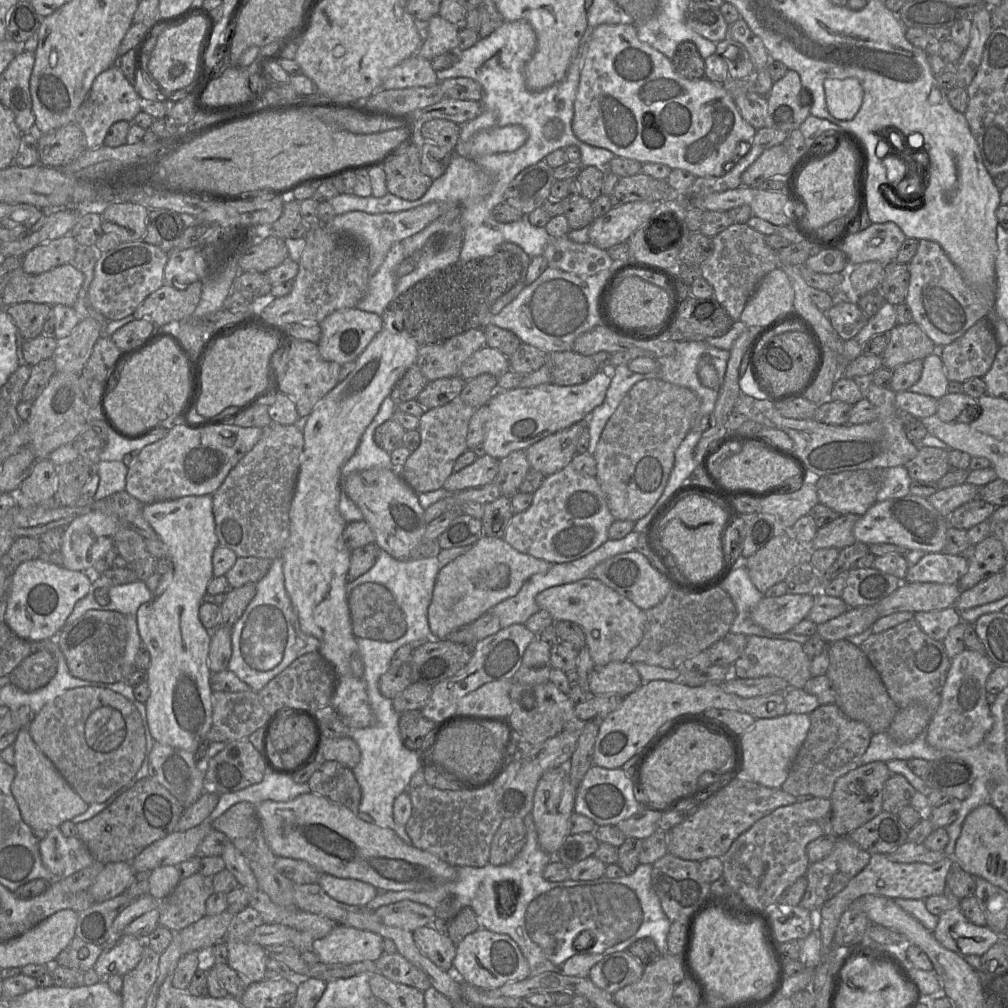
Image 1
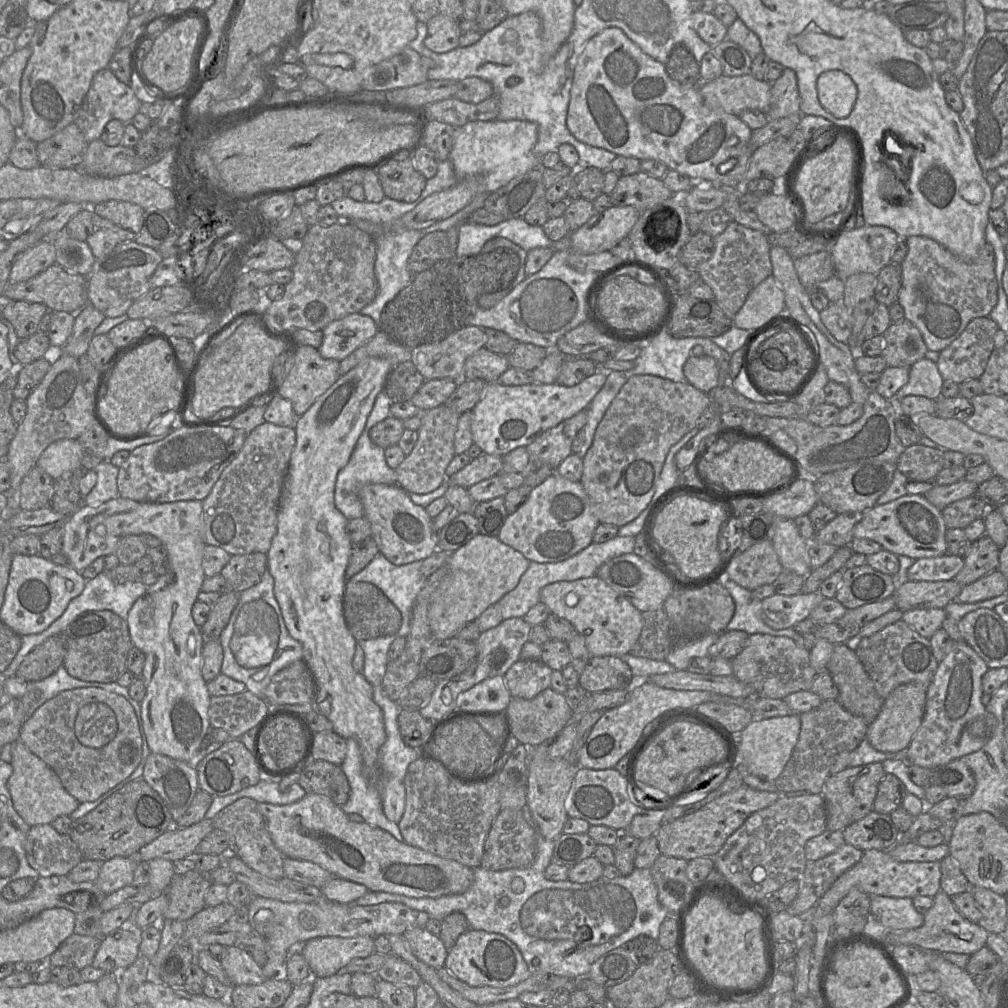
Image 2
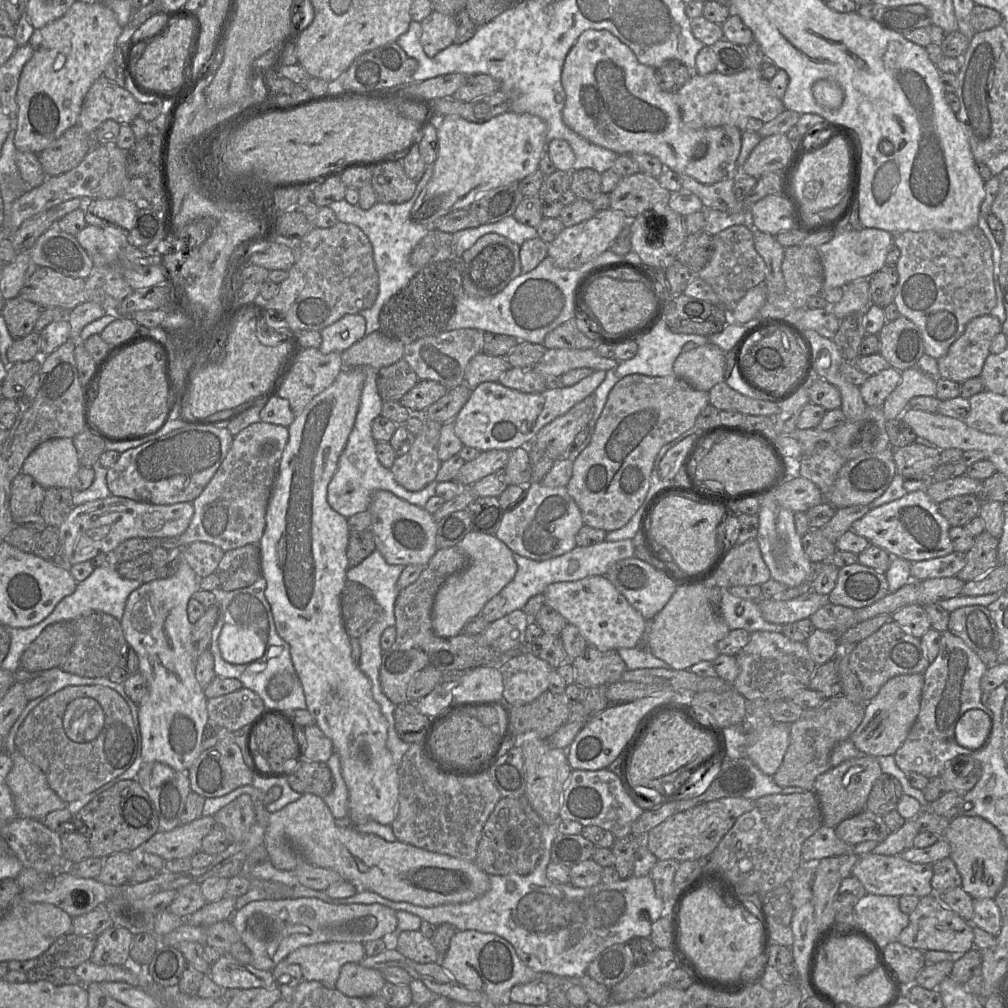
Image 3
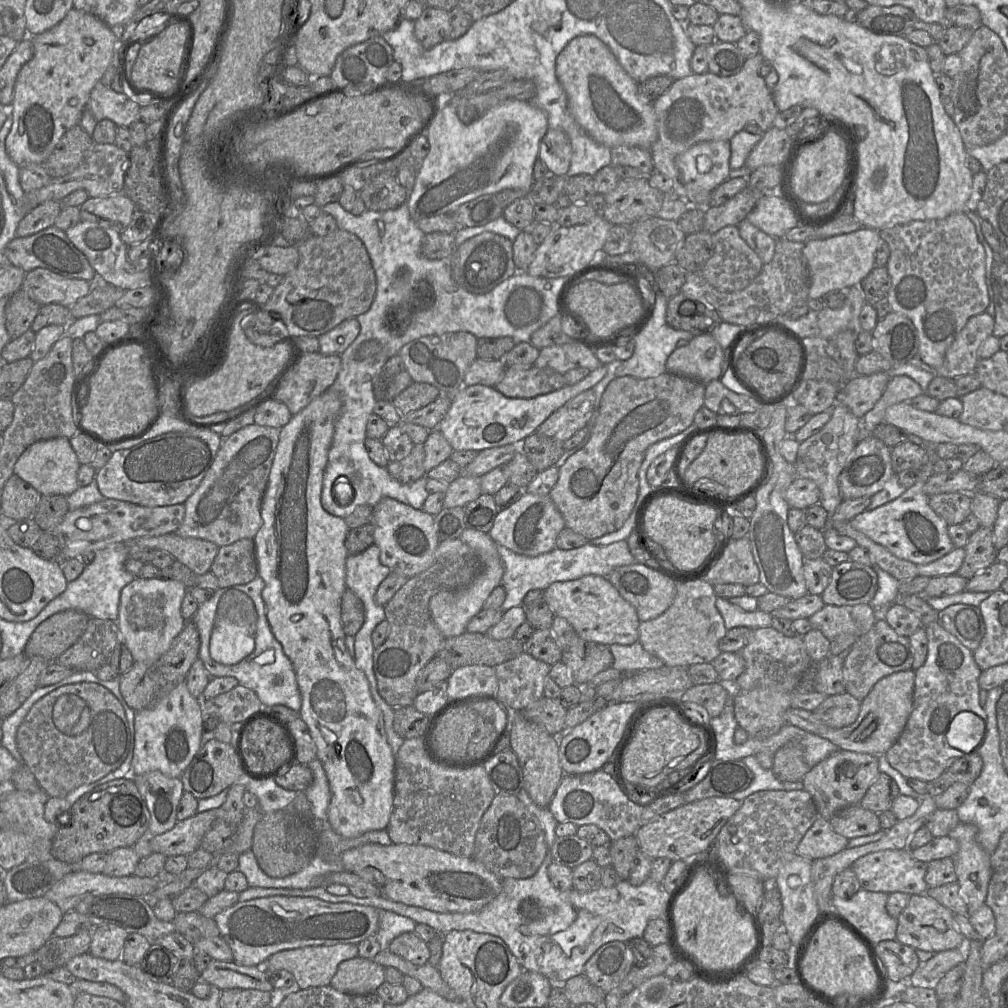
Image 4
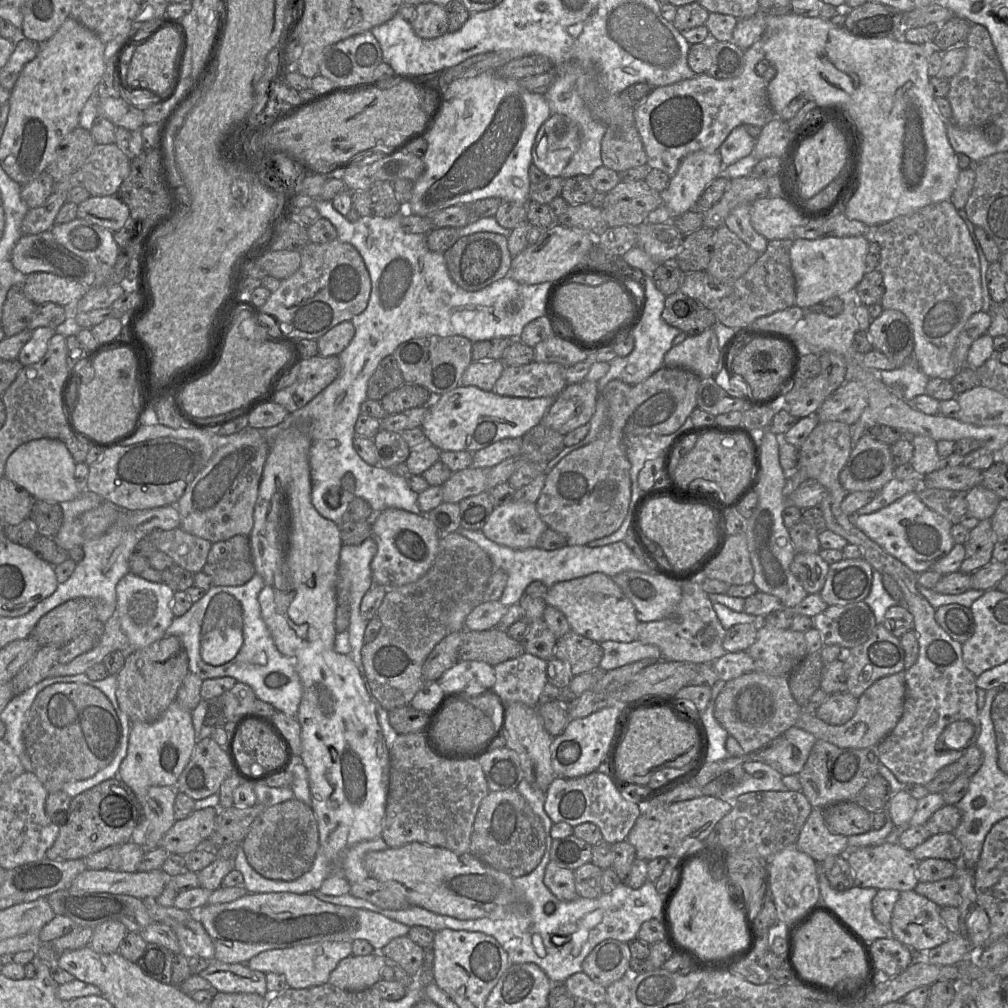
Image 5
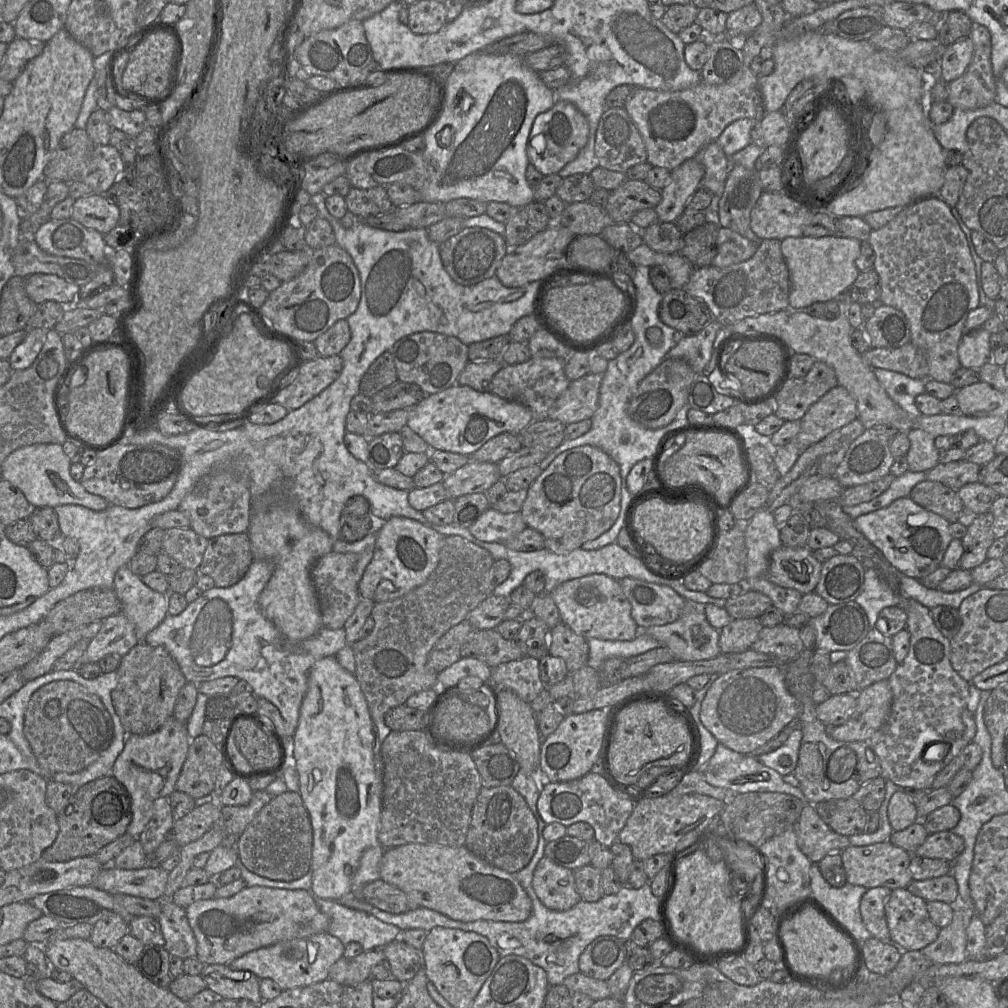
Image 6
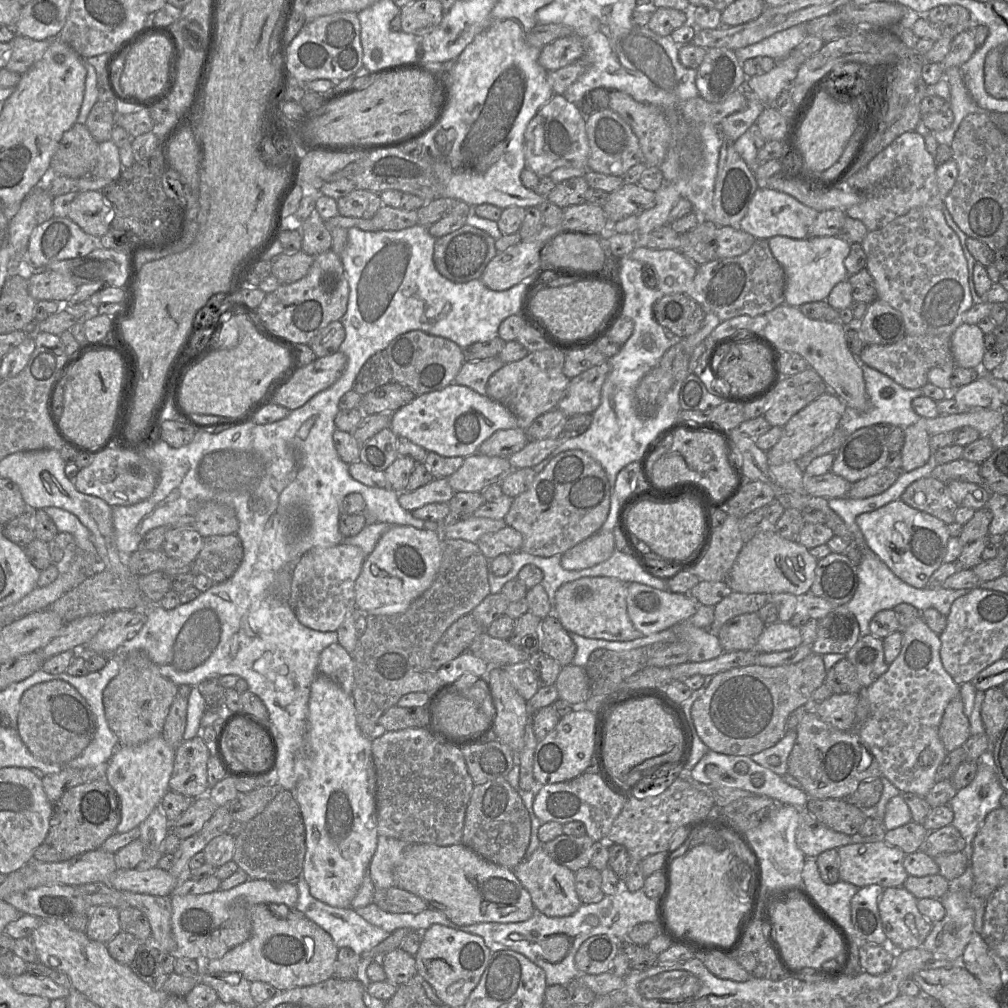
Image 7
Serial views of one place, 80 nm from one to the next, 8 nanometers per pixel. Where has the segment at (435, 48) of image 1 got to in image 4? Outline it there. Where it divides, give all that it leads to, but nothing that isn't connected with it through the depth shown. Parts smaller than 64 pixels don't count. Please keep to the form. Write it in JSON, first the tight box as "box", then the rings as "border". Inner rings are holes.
{"box":[414,6,451,50],"border":[[[426,6],[421,16],[415,21],[414,35],[423,48],[428,50],[449,40],[451,30],[447,11]]]}

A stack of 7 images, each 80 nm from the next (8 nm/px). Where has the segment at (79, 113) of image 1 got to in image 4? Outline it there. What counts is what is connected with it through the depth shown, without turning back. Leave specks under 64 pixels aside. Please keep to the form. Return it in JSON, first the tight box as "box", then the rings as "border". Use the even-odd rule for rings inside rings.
{"box":[86,82,141,127],"border":[[[98,82],[90,93],[86,108],[95,119],[109,119],[118,127],[129,127],[140,120],[141,105],[126,92],[116,92]]]}

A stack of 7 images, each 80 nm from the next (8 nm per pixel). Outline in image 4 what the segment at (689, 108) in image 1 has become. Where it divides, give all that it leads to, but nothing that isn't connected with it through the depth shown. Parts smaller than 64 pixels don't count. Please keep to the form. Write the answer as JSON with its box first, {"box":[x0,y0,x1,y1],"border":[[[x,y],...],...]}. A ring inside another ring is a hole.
{"box":[555,34,730,194],"border":[[[590,34],[573,38],[558,55],[555,69],[557,79],[566,93],[570,114],[591,138],[609,148],[633,146],[650,150],[657,139],[654,99],[641,92],[639,83],[623,69],[603,41]],[[706,141],[693,145],[676,157],[682,182],[690,194],[711,194],[730,178],[729,141]]]}

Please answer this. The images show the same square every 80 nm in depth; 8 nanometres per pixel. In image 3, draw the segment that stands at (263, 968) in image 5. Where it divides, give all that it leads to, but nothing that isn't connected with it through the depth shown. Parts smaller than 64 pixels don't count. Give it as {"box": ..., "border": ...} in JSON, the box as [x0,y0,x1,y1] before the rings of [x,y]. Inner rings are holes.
{"box":[284,942,365,988],"border":[[[325,942],[299,947],[288,954],[284,960],[298,964],[301,967],[304,980],[318,981],[324,987],[333,988],[341,967],[349,962],[359,963],[365,956],[364,944],[361,942]]]}

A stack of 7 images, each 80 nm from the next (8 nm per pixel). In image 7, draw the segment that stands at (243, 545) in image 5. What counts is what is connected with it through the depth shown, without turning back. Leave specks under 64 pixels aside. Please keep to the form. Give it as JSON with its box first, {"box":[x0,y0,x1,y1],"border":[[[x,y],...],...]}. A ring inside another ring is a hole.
{"box":[192,533,243,584],"border":[[[236,533],[209,536],[204,539],[192,572],[209,577],[214,584],[222,583],[235,574],[243,557],[243,544]]]}

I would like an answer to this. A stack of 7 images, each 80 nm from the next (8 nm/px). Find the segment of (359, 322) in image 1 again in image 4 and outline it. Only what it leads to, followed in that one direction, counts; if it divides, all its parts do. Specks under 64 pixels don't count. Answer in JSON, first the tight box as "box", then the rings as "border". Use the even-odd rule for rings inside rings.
{"box":[318,318,360,355],"border":[[[355,318],[347,319],[332,330],[318,336],[319,352],[323,355],[341,355],[356,339],[360,324]]]}

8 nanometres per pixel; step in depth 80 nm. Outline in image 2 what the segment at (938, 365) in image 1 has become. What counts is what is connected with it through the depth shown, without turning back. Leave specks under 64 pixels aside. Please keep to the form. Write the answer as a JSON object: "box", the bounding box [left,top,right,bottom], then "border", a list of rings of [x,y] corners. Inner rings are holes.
{"box":[895,358,944,401],"border":[[[929,358],[917,361],[909,368],[909,380],[896,394],[895,399],[901,401],[909,395],[924,396],[937,400],[941,396],[944,379],[937,363]]]}

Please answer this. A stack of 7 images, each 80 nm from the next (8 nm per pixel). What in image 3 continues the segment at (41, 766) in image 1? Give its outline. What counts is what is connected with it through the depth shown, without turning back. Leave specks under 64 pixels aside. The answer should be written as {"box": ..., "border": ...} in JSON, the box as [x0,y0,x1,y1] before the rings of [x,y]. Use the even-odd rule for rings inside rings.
{"box":[6,750,67,821],"border":[[[18,750],[10,756],[13,766],[6,783],[18,817],[43,821],[48,813],[67,807],[67,803],[51,789],[39,767]]]}

